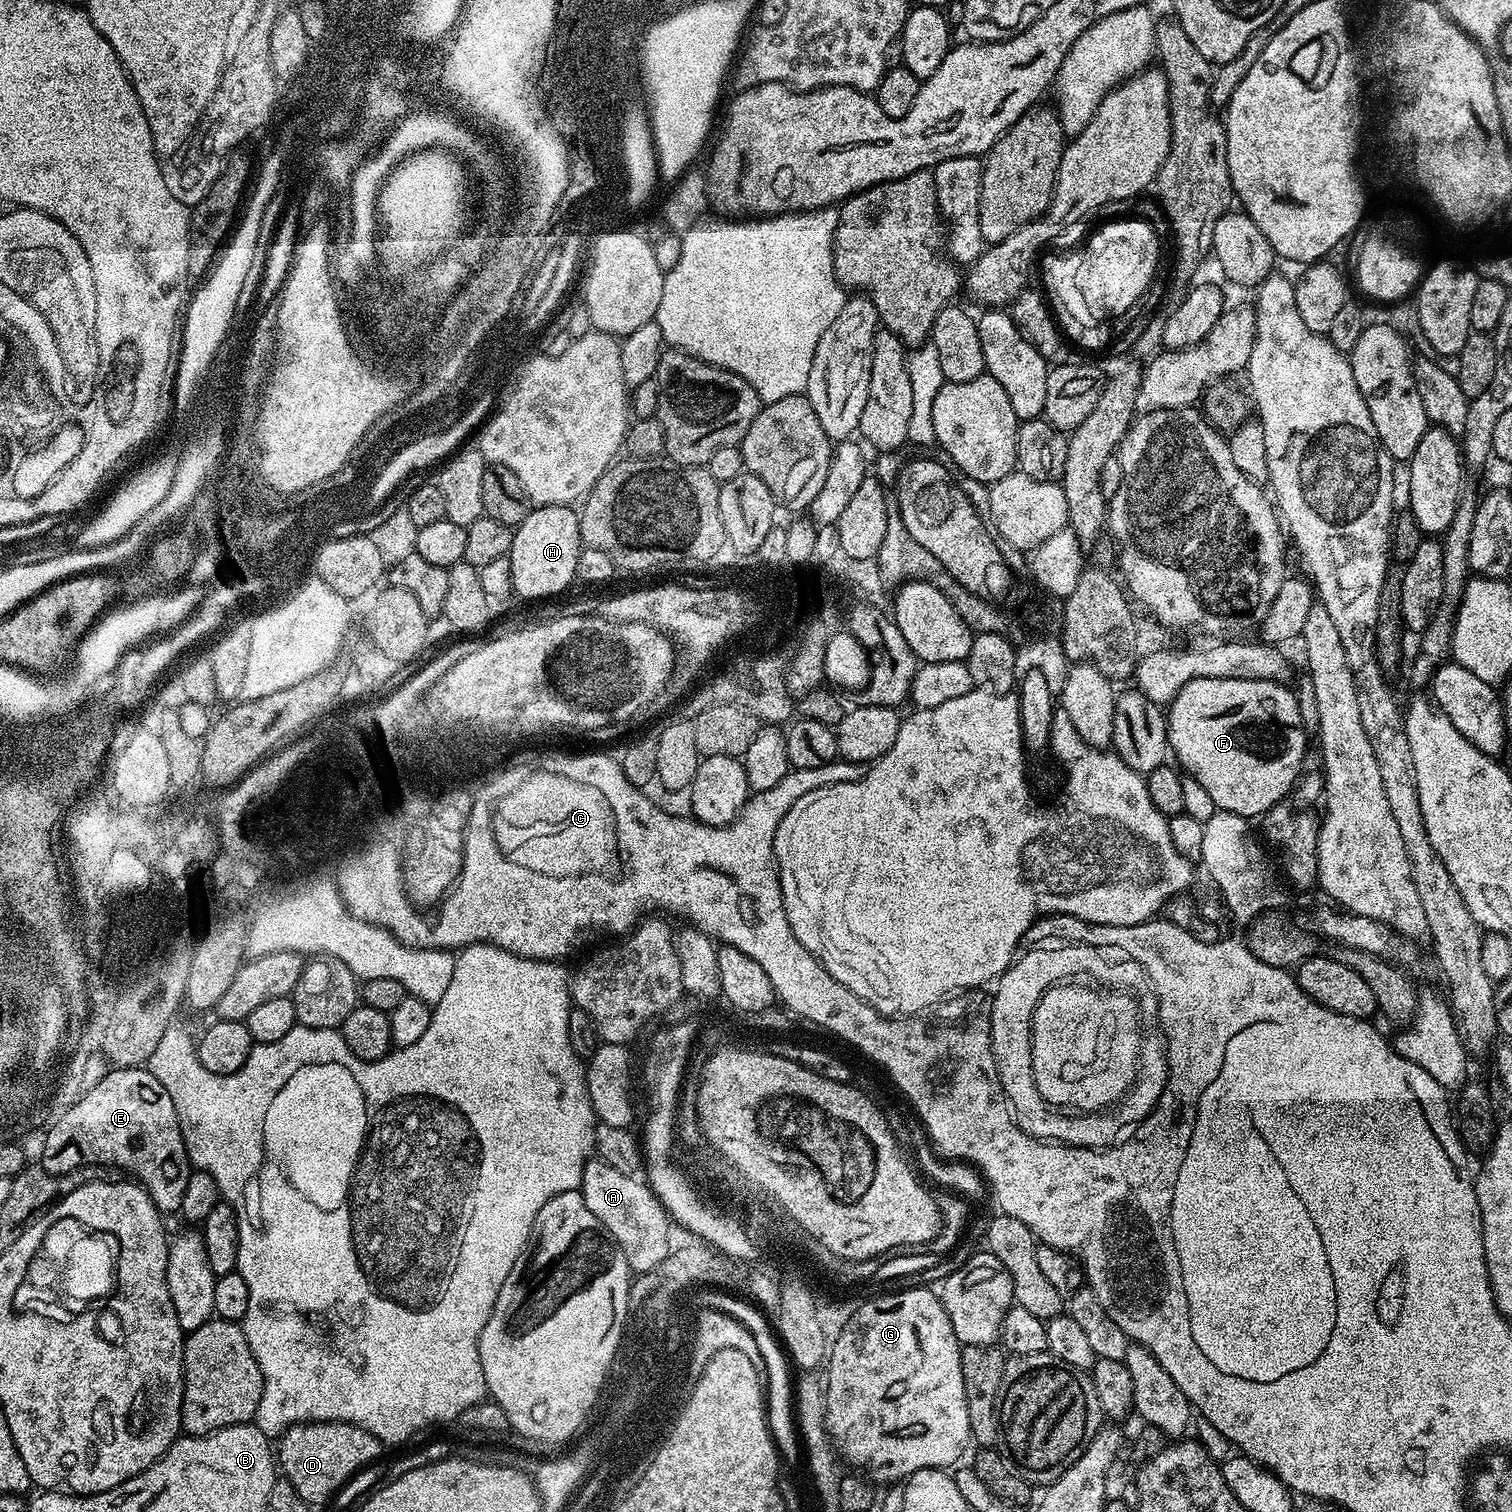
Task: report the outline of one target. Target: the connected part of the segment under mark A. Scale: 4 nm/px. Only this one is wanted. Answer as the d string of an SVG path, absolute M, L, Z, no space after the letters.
M598 1158L586 1161L580 1191L587 1209L608 1230L618 1242L622 1254L626 1256L629 1269L636 1274L648 1272L671 1252L670 1217L655 1191L640 1182L635 1175L622 1174L616 1167Z

